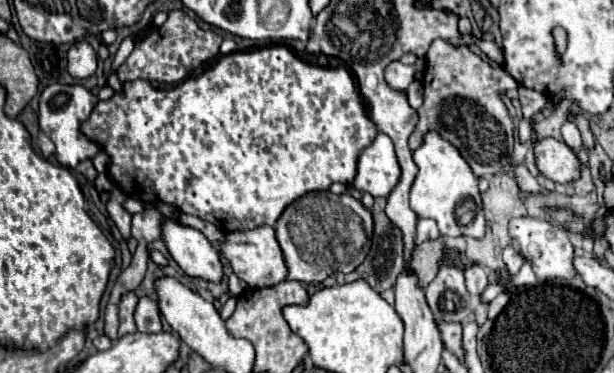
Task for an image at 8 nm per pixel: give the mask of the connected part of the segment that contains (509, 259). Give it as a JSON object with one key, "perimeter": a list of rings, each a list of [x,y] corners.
{"perimeter":[[[512,246],[504,248],[504,264],[506,264],[506,268],[508,268],[510,274],[516,274],[520,270],[522,262],[524,262],[524,258]]]}

